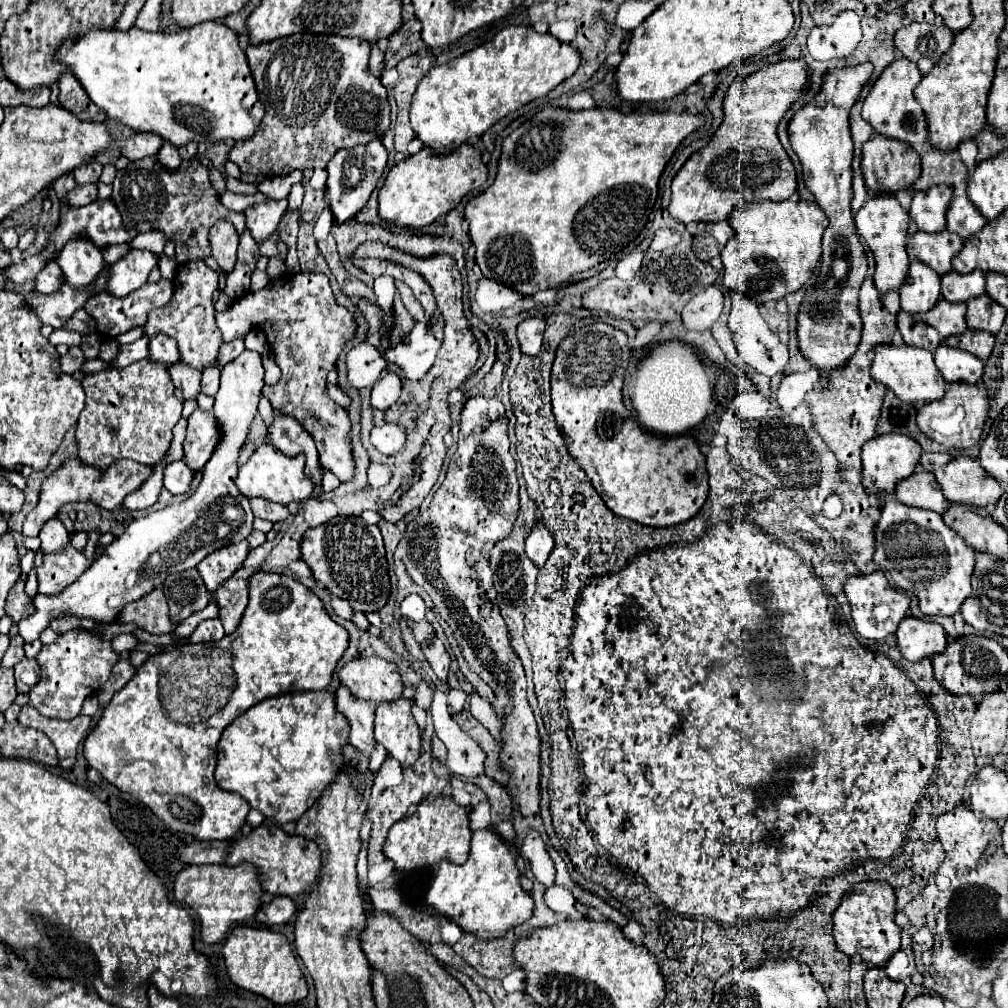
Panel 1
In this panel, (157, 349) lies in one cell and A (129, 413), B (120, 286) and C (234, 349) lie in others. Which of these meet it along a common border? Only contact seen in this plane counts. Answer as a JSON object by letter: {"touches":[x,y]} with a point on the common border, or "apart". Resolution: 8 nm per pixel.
{"A":{"touches":[156,362]},"B":"apart","C":"apart"}

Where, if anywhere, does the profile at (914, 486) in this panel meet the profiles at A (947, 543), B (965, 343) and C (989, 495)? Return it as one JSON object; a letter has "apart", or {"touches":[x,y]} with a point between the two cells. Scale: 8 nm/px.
{"A":{"touches":[917,507]},"B":"apart","C":{"touches":[940,487]}}

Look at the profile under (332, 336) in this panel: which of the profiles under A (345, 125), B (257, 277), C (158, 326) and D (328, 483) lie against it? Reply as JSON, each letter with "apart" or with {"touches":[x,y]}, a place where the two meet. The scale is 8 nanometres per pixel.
{"A":"apart","B":{"touches":[263,287]},"C":{"touches":[219,328]},"D":{"touches":[332,472]}}

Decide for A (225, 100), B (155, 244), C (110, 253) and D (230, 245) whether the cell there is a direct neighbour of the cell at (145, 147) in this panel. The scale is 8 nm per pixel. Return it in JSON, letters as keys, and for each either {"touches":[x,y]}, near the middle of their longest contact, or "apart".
{"A":{"touches":[153,132]},"B":"apart","C":"apart","D":"apart"}

